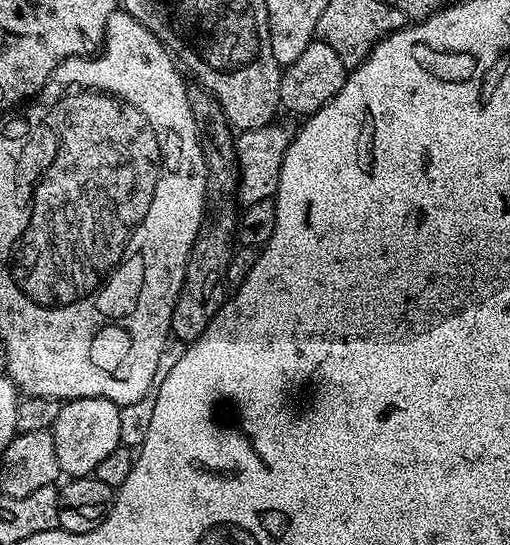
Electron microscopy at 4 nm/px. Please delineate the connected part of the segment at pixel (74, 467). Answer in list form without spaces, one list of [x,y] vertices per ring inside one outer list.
[[[74,398],[65,401],[50,431],[58,464],[65,475],[87,478],[95,475],[98,464],[120,446],[118,416],[120,407],[105,398]]]

